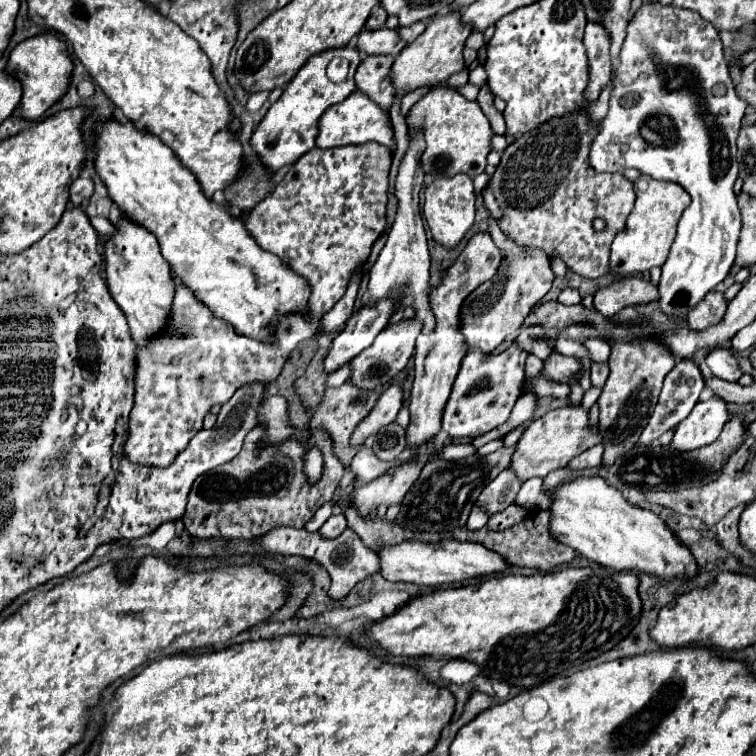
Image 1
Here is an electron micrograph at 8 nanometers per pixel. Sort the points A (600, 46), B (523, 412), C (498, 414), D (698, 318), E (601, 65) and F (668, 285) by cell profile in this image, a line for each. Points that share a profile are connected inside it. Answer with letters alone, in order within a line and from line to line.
A E
B
C
D
F

